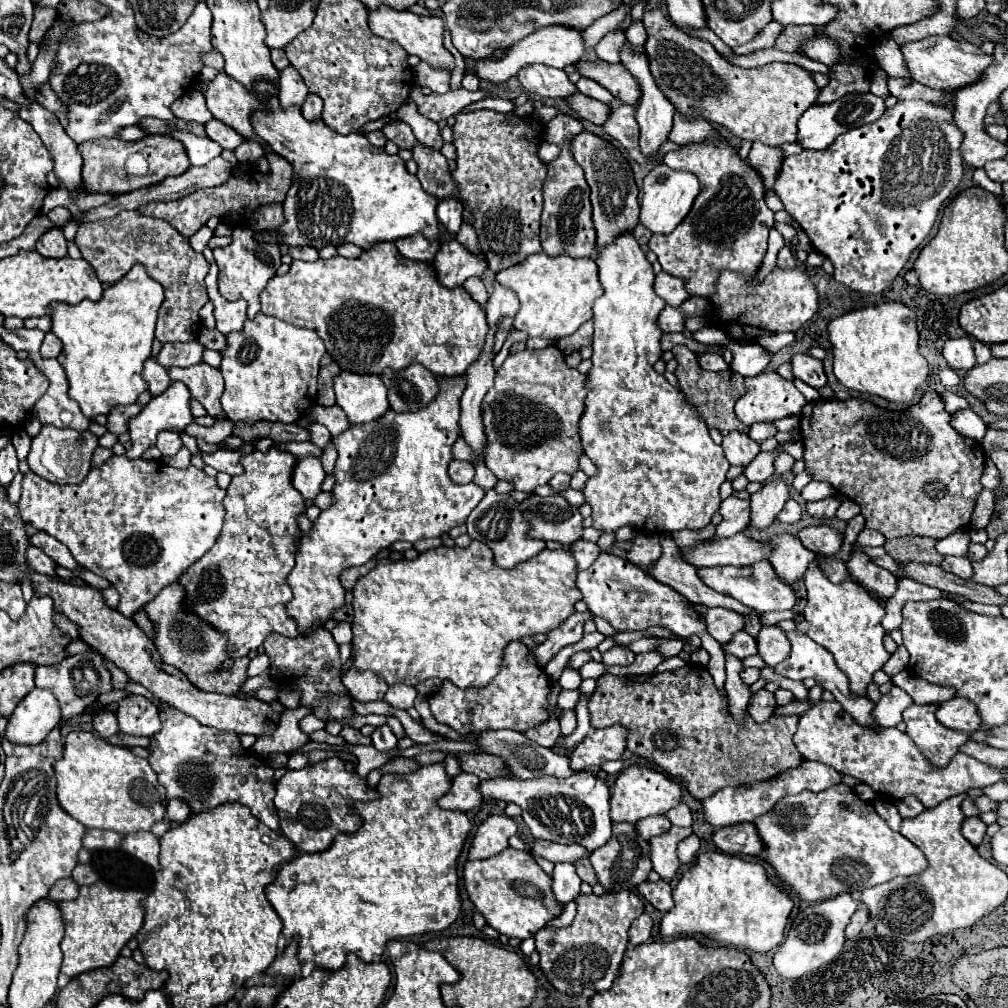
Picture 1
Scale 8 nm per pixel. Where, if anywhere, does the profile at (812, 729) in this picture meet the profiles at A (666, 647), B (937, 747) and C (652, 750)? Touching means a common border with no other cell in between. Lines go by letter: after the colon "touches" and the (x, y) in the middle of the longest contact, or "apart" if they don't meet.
A: apart
B: touches (925, 757)
C: touches (794, 742)

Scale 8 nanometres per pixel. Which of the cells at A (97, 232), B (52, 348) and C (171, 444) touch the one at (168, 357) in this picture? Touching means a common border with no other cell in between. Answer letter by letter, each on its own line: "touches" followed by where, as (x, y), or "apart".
A: touches (179, 341)
B: apart
C: apart

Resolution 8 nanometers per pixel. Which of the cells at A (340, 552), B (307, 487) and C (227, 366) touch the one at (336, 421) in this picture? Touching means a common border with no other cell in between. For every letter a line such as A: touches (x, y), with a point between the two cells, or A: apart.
A: touches (342, 432)
B: apart
C: touches (309, 407)

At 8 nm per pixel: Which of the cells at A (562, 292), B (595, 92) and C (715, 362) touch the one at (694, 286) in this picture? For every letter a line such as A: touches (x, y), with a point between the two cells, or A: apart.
A: apart
B: apart
C: apart

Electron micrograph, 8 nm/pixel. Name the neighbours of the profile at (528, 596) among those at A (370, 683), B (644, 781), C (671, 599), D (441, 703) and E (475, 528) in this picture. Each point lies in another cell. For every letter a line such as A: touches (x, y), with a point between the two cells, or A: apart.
A: touches (374, 673)
B: apart
C: touches (576, 586)
D: touches (490, 680)
E: touches (499, 565)

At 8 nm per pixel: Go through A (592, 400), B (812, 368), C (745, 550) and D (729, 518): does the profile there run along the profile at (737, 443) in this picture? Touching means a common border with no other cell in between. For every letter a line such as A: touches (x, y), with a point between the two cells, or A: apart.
A: touches (725, 455)
B: apart
C: apart
D: apart

